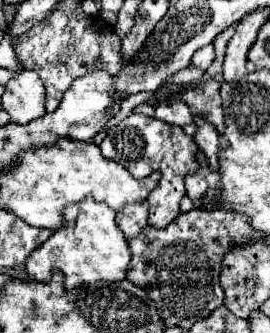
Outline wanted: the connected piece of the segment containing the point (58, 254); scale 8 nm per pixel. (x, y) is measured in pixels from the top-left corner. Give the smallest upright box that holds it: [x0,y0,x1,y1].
[26,198,132,290]

